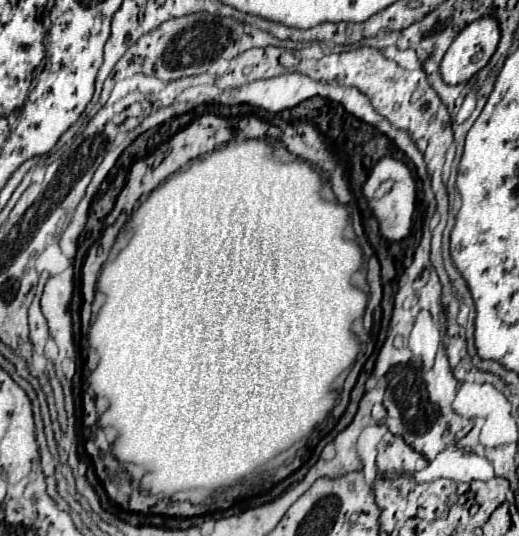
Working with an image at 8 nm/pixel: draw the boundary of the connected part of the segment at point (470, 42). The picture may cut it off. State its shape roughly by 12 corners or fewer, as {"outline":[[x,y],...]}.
{"outline":[[480,19],[442,57],[442,81],[466,83],[490,61],[500,27]]}

